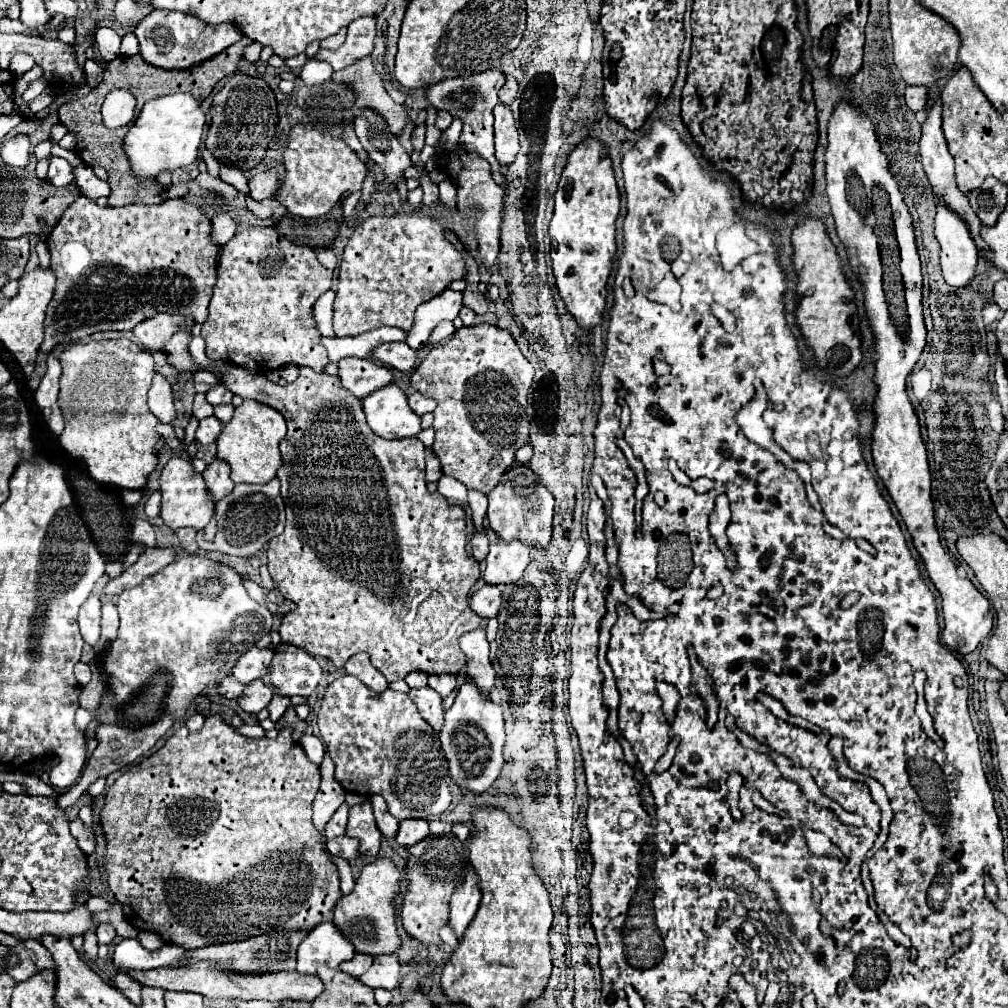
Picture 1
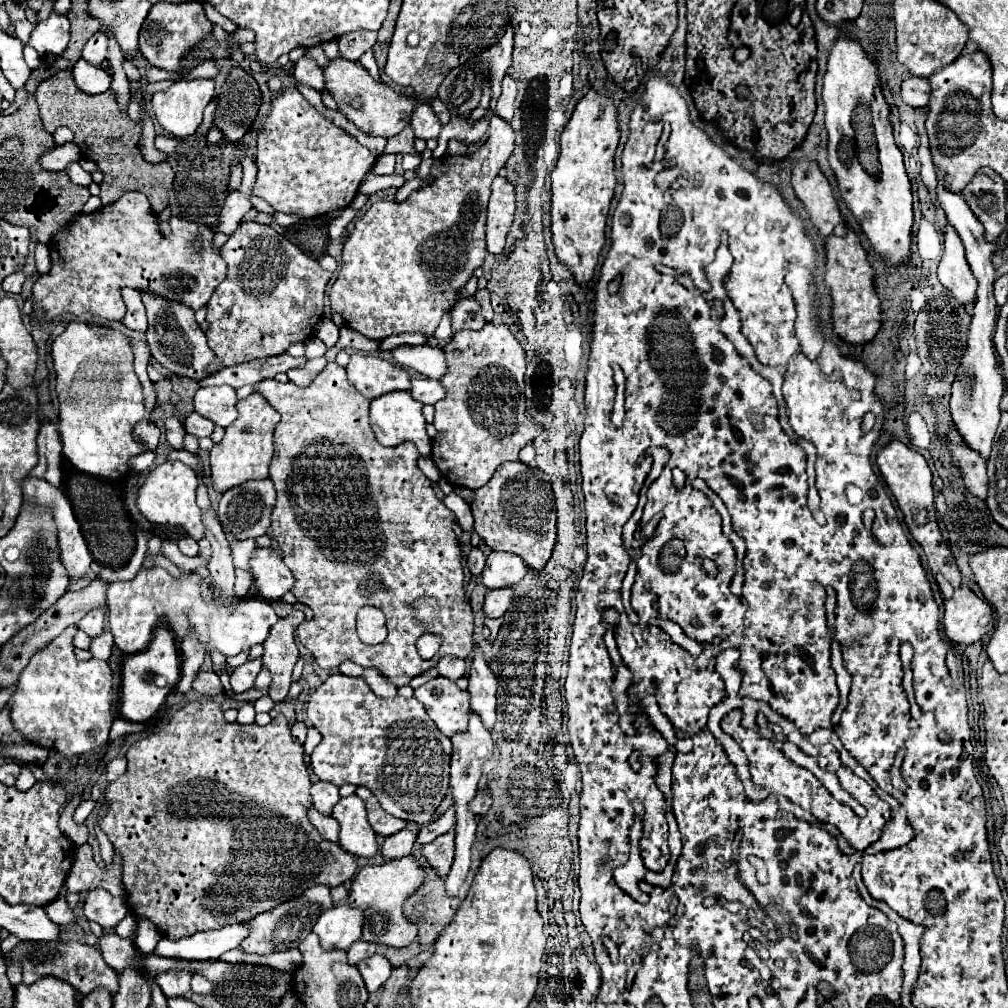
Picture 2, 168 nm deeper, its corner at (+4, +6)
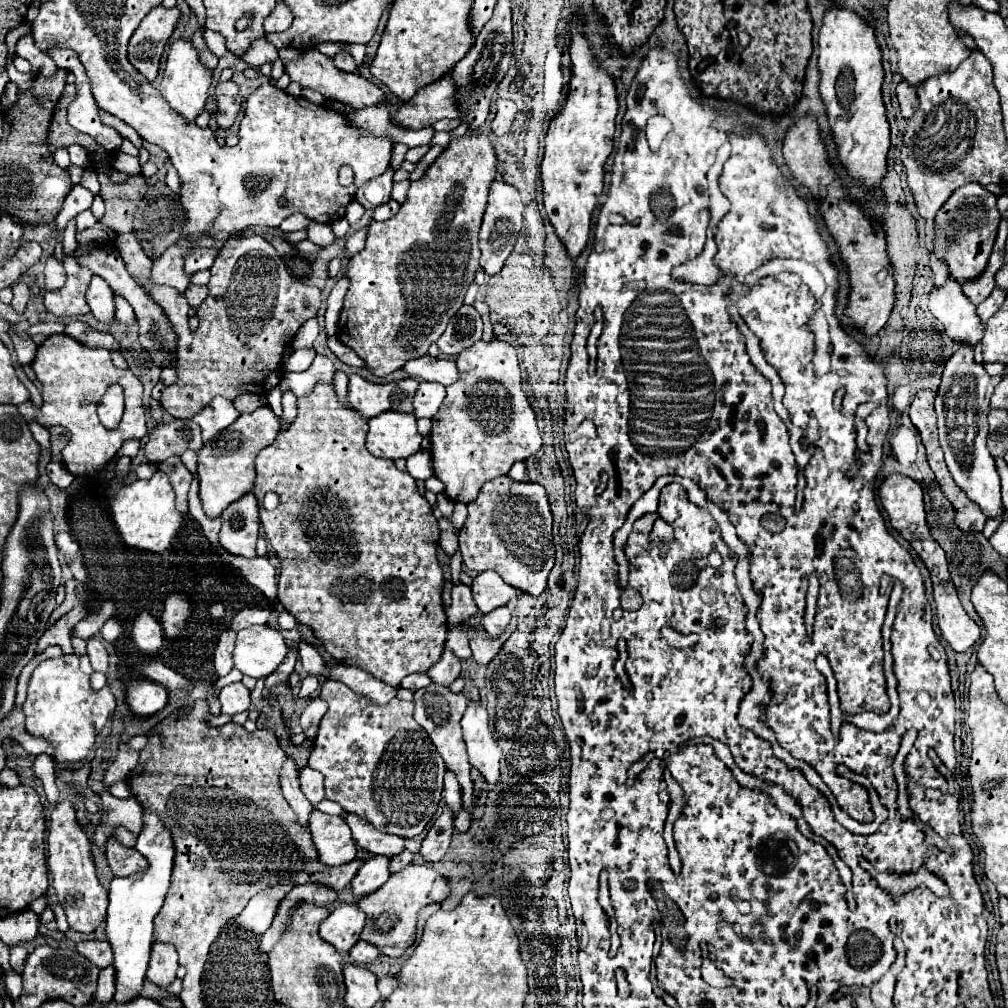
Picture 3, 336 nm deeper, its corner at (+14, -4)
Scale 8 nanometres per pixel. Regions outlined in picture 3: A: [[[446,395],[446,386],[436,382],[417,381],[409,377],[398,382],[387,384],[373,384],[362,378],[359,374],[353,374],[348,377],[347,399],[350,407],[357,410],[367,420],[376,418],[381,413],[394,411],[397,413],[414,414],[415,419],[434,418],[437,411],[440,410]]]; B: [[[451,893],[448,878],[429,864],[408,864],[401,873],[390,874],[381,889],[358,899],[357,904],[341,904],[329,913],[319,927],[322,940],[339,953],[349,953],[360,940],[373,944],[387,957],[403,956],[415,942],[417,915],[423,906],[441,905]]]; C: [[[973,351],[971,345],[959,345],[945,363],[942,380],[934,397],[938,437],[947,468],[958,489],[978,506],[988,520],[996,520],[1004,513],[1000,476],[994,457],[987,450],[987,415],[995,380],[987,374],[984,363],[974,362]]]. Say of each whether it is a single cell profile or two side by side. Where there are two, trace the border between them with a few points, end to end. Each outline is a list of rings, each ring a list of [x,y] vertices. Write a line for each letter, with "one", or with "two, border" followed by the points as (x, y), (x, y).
A: two, border (420, 381), (412, 397), (414, 413)
B: two, border (356, 904), (365, 912), (366, 916), (365, 924), (359, 936), (360, 939)
C: one

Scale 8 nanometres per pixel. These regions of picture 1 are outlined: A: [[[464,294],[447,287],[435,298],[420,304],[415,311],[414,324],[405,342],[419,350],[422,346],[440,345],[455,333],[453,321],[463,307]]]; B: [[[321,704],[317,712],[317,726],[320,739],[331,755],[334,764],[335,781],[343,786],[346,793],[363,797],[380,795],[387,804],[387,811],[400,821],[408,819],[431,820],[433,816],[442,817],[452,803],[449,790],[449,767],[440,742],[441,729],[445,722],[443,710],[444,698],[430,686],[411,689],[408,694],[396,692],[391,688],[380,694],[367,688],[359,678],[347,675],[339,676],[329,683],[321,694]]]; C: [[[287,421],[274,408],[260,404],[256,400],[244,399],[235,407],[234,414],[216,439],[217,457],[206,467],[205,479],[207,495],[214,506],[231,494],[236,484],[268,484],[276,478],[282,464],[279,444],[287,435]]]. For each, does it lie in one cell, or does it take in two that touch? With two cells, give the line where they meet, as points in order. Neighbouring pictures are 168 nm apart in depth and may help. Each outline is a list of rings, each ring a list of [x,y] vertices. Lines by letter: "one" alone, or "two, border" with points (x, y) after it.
A: two, border (451, 321), (441, 321), (428, 335), (427, 344)
B: two, border (408, 694), (408, 697), (415, 704), (418, 713), (439, 733)
C: two, border (217, 457), (228, 465), (229, 477), (235, 484)

